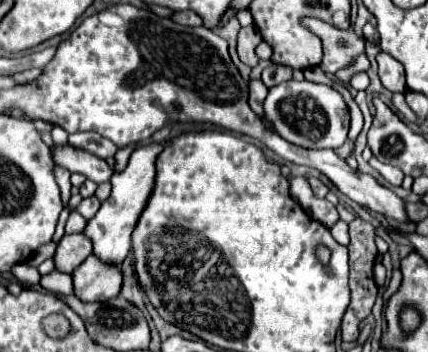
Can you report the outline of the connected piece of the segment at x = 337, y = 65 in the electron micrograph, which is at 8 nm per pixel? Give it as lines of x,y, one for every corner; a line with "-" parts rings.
305,19
305,25
309,25
309,29
321,37
321,41
325,41
325,57
321,61
321,69
325,73
335,73
361,53
361,37
355,35
353,27
339,31
319,19

